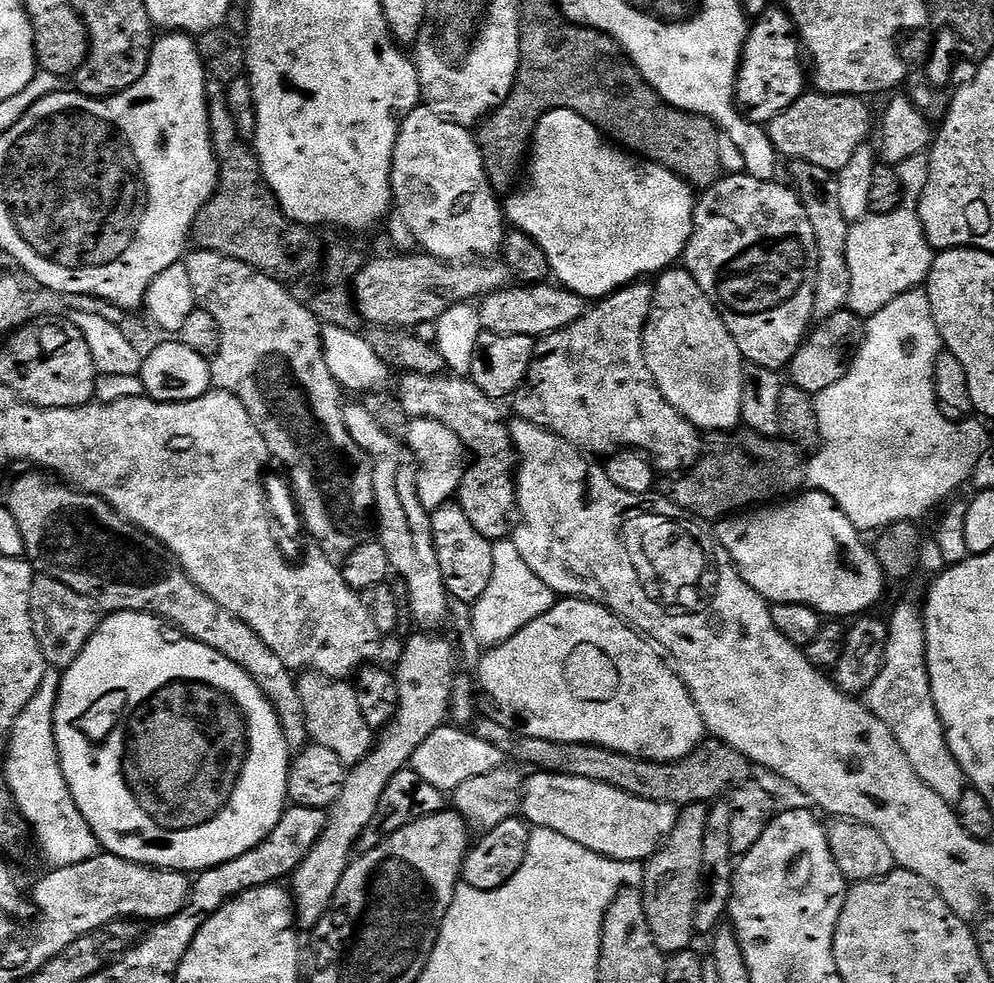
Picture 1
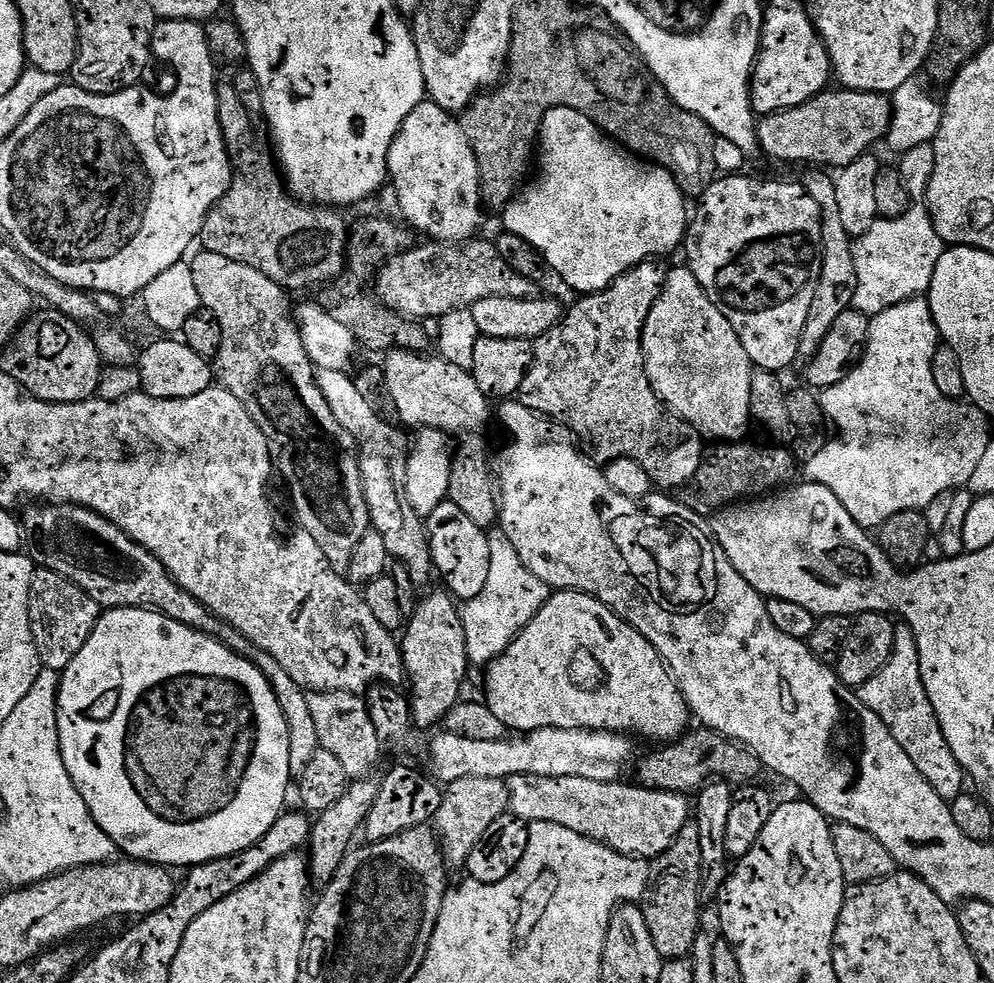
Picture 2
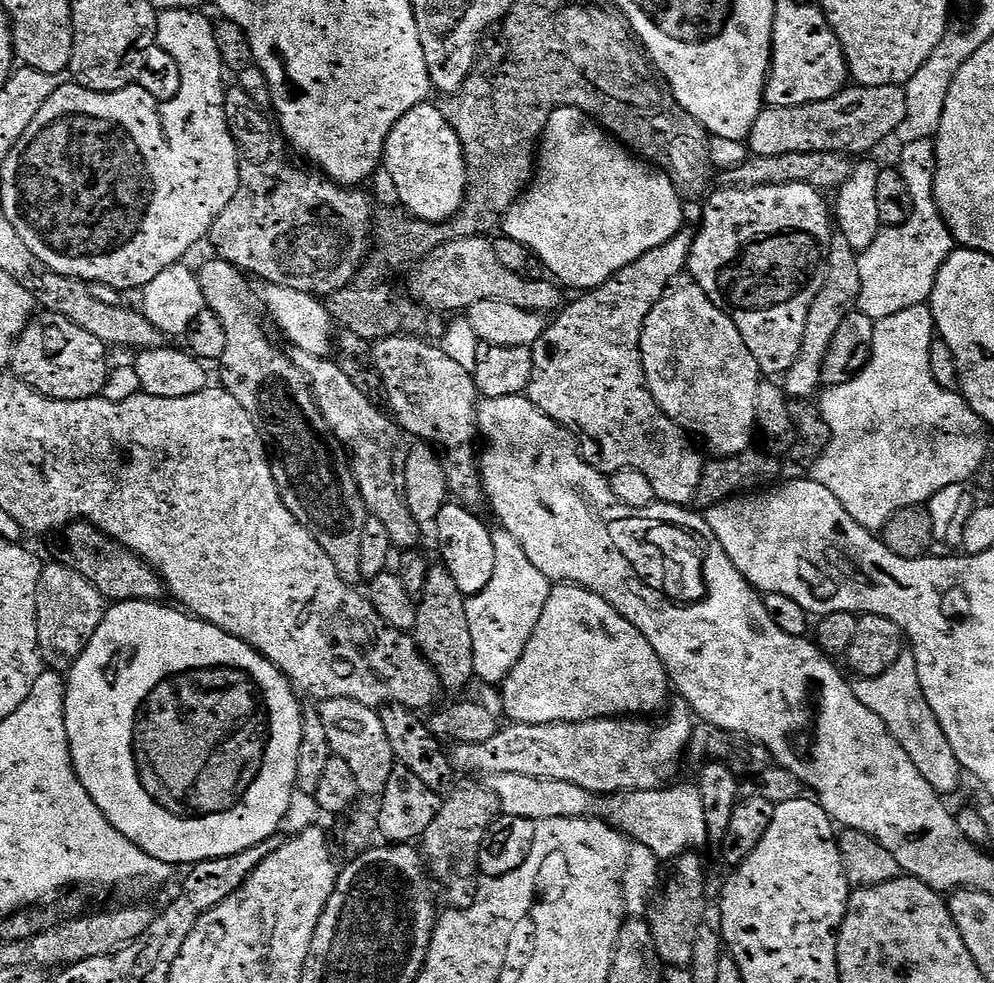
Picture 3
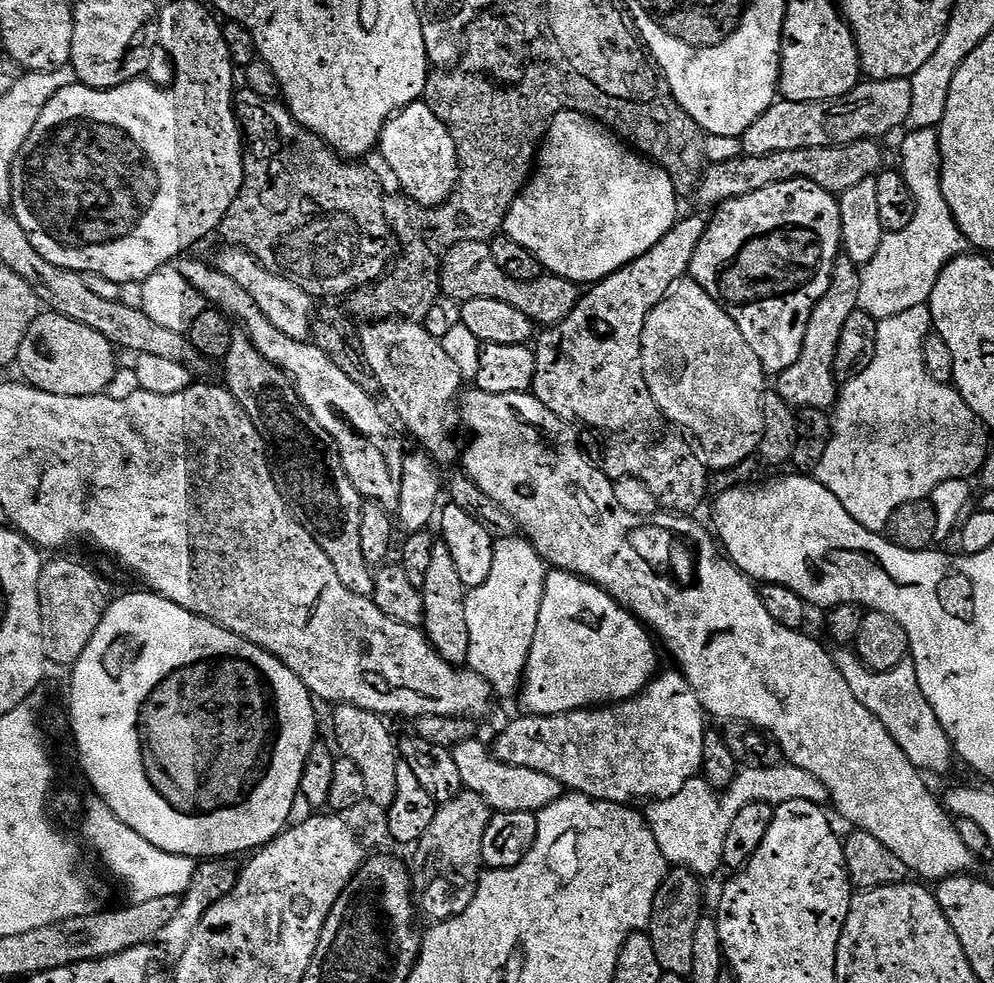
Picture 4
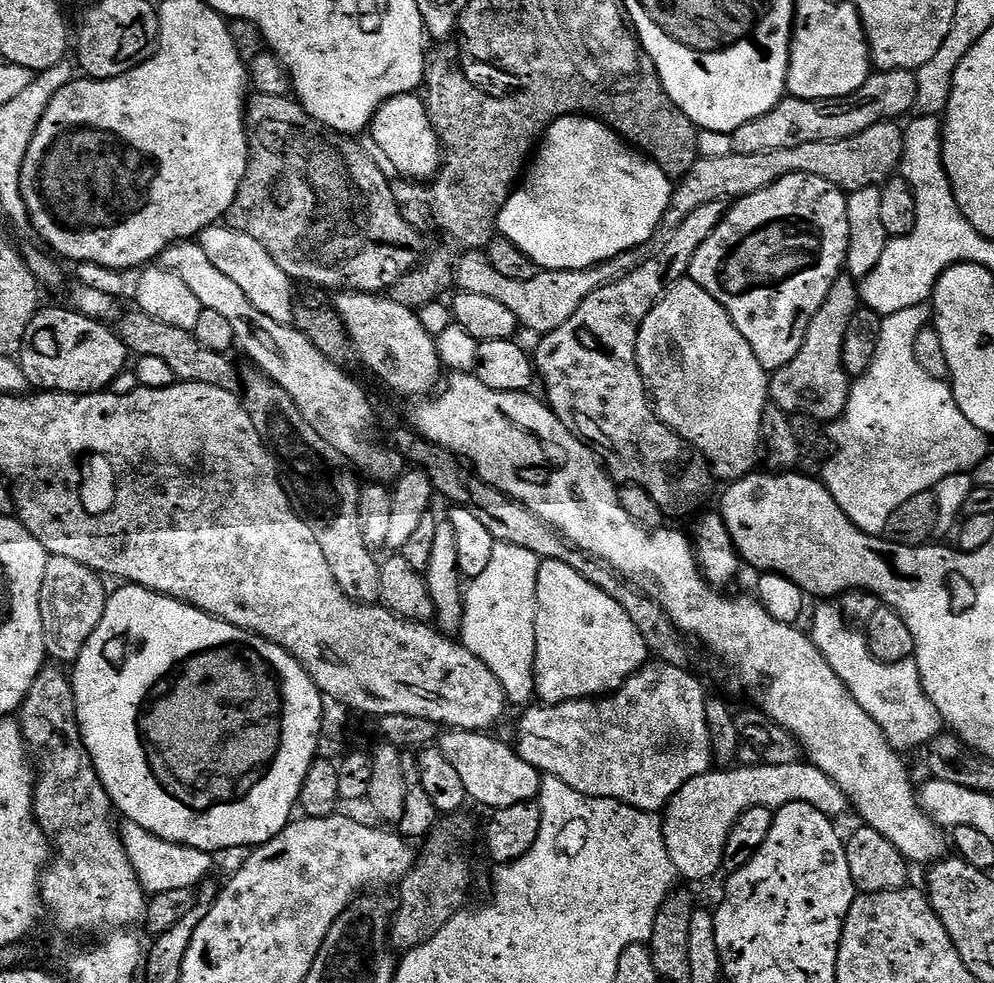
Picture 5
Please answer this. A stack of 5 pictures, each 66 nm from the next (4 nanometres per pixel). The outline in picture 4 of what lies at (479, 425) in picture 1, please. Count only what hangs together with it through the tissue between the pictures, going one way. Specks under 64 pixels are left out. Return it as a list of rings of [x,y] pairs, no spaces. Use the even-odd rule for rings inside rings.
[[[399,318],[365,323],[359,329],[359,334],[364,360],[373,370],[374,376],[378,378],[383,398],[388,399],[389,406],[396,411],[397,418],[408,427],[409,434],[416,436],[417,442],[420,443],[417,445],[422,446],[423,451],[427,452],[433,461],[452,460],[455,456],[457,459],[458,444],[456,448],[456,440],[448,429],[448,423],[451,422],[452,416],[454,420],[454,405],[466,382],[458,366],[454,366],[454,362],[451,361],[450,354],[446,354],[442,341],[431,336],[425,330],[423,323]]]

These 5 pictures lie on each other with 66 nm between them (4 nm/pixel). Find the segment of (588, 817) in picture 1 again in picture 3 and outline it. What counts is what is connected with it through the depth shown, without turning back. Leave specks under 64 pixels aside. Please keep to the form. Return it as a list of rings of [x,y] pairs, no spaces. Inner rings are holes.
[[[498,774],[490,780],[491,790],[498,798],[503,815],[530,818],[537,822],[546,818],[575,816],[605,820],[631,840],[646,846],[646,850],[655,854],[660,862],[672,860],[683,852],[700,850],[703,844],[709,843],[699,787],[695,783],[675,784],[645,792],[617,792],[610,796],[597,796],[570,782],[530,778],[526,774]]]

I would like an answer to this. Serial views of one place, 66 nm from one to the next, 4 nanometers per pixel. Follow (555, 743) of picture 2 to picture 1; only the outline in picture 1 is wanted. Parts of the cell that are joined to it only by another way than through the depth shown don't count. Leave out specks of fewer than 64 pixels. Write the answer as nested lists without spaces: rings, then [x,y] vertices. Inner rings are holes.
[[[445,726],[434,730],[418,750],[414,750],[410,767],[430,786],[439,788],[445,794],[455,792],[462,782],[470,782],[470,778],[478,778],[478,774],[490,774],[490,770],[501,767],[505,763],[506,757],[490,742],[482,742],[475,731],[465,730],[460,726]]]

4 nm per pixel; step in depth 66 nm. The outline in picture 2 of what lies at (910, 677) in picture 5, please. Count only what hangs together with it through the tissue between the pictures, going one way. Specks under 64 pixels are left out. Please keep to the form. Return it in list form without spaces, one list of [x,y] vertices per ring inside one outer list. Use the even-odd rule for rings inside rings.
[[[907,626],[897,627],[896,649],[892,651],[888,665],[874,678],[870,678],[870,682],[863,684],[858,690],[858,695],[867,708],[874,710],[874,714],[878,714],[878,718],[882,718],[884,725],[894,734],[898,746],[902,746],[902,750],[906,750],[906,754],[910,754],[910,762],[914,762],[914,766],[918,766],[918,774],[922,774],[922,778],[926,778],[926,782],[930,782],[930,786],[934,786],[937,794],[949,802],[958,799],[965,791],[966,773],[964,767],[958,762],[958,758],[954,758],[954,750],[950,750],[950,746],[942,734],[942,726],[934,714],[934,706],[930,706],[930,698],[926,694],[926,686],[922,682],[918,642],[914,642],[914,634]]]

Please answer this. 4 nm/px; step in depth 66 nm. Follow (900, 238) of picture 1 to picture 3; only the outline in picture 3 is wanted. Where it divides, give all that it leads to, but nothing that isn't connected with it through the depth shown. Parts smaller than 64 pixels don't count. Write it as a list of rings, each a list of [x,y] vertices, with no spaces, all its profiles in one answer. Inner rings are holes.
[[[919,140],[899,149],[898,167],[906,186],[910,186],[914,198],[914,210],[905,224],[897,228],[881,227],[880,233],[870,242],[866,251],[859,253],[858,275],[862,278],[862,290],[858,310],[871,320],[890,318],[910,306],[928,304],[932,299],[934,282],[942,262],[954,251],[954,241],[934,198],[936,177],[936,145],[932,140]]]

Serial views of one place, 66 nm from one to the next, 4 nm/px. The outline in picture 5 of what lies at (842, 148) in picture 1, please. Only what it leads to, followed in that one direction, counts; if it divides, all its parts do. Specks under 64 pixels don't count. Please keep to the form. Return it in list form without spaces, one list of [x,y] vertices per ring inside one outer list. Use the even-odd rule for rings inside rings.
[[[910,70],[877,71],[854,94],[833,100],[803,100],[788,96],[780,100],[774,110],[762,114],[762,118],[754,118],[746,122],[746,126],[738,126],[738,130],[731,132],[732,150],[738,154],[762,154],[762,150],[791,150],[793,146],[807,146],[809,142],[838,142],[854,138],[854,134],[862,134],[862,130],[870,130],[870,126],[899,121],[899,116],[907,117],[907,112],[916,108],[917,98],[918,78]]]

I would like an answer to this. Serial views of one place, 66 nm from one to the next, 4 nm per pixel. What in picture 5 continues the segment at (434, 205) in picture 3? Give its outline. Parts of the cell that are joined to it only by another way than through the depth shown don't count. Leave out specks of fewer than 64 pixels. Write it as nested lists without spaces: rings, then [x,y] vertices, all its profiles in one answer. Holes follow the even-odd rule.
[[[416,94],[407,96],[389,96],[387,100],[379,105],[380,108],[376,112],[376,117],[372,120],[372,140],[376,143],[375,151],[379,153],[385,161],[386,159],[392,163],[391,171],[399,174],[401,177],[407,178],[413,182],[428,182],[439,172],[442,163],[442,149],[440,147],[440,139],[434,130],[434,126],[430,122],[430,114],[428,106],[424,105],[421,97]]]

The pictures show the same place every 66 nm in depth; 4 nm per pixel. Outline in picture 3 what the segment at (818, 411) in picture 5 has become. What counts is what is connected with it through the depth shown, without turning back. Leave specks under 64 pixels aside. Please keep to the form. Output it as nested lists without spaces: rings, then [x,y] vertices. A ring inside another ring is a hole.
[[[836,234],[827,241],[822,290],[818,290],[818,298],[814,298],[814,306],[810,306],[810,315],[806,318],[806,334],[802,334],[798,358],[794,358],[794,366],[790,366],[790,370],[782,377],[784,394],[792,400],[808,400],[821,391],[820,370],[826,350],[830,348],[830,342],[834,342],[838,326],[842,326],[842,321],[849,314],[857,311],[860,302],[862,278],[858,275],[859,261],[859,255],[844,236]]]

